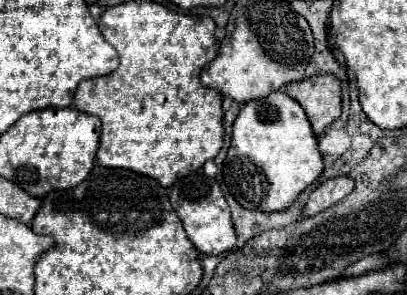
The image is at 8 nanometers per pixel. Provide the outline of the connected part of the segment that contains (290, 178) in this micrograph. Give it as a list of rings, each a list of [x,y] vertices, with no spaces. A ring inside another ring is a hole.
[[[272,92],[266,98],[248,102],[236,116],[232,130],[234,130],[232,144],[224,160],[224,180],[228,184],[230,194],[242,208],[262,212],[282,212],[290,208],[298,198],[298,194],[306,190],[306,186],[314,184],[324,172],[322,154],[318,150],[318,138],[310,128],[306,112],[284,92]]]

